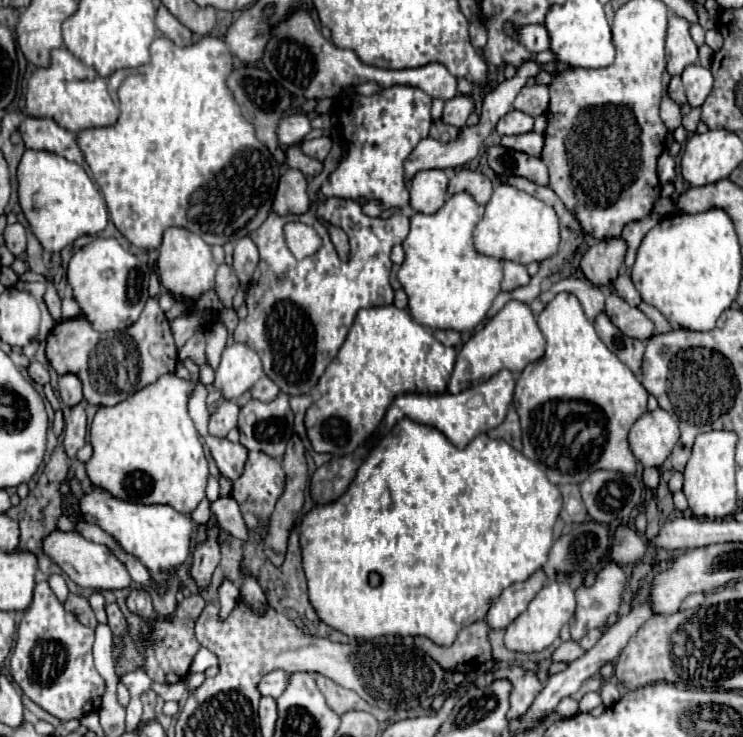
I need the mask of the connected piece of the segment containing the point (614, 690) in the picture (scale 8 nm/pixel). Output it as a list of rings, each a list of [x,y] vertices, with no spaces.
[[[604,682],[600,694],[602,694],[602,700],[604,700],[604,706],[606,708],[614,706],[614,702],[620,700],[620,690],[618,690],[618,686],[614,682]]]

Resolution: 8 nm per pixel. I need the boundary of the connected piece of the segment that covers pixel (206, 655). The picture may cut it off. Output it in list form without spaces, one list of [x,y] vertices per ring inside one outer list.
[[[200,648],[200,650],[198,650],[198,654],[196,654],[196,656],[194,656],[194,660],[192,660],[190,670],[192,670],[192,672],[204,672],[206,668],[216,666],[216,664],[218,664],[216,654],[214,654],[214,652],[210,652],[210,650],[206,650],[206,648]]]

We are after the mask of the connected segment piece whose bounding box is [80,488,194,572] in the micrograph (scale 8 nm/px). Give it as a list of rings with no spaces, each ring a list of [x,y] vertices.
[[[94,488],[90,494],[82,498],[80,510],[86,522],[98,524],[106,534],[110,534],[126,550],[126,554],[132,554],[152,572],[174,570],[180,564],[184,564],[184,560],[190,554],[194,524],[190,516],[178,514],[178,510],[174,510],[172,506],[132,504],[132,502],[124,502],[110,496],[102,488]]]

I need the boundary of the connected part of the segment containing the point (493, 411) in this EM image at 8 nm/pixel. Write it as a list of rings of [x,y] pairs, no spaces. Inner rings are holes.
[[[500,370],[488,382],[484,382],[476,388],[468,388],[460,394],[438,394],[438,396],[400,394],[390,404],[390,408],[388,408],[382,424],[378,426],[378,430],[382,430],[382,436],[384,436],[392,430],[394,422],[400,422],[402,418],[410,418],[414,422],[422,422],[422,424],[438,428],[440,432],[446,434],[446,438],[456,448],[466,448],[470,444],[470,440],[474,440],[478,434],[484,434],[484,432],[492,430],[494,426],[500,426],[504,422],[508,406],[512,402],[514,384],[516,384],[516,380],[514,380],[512,372],[510,370]]]

